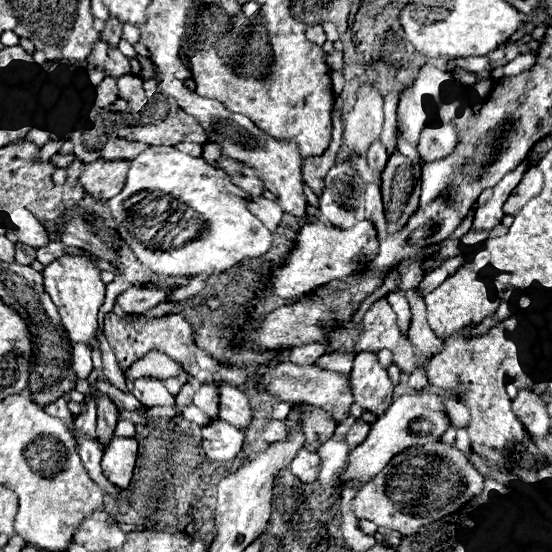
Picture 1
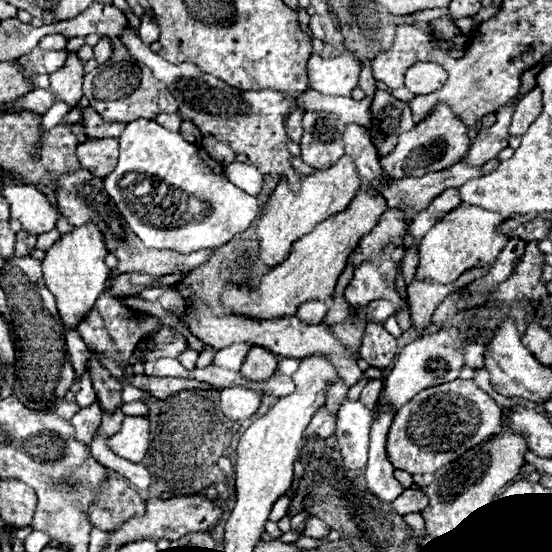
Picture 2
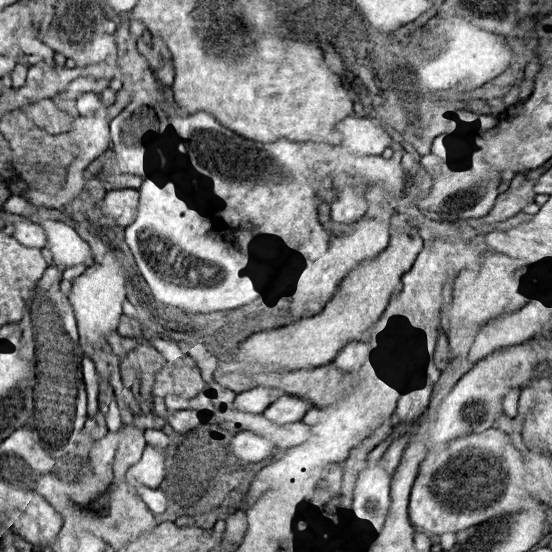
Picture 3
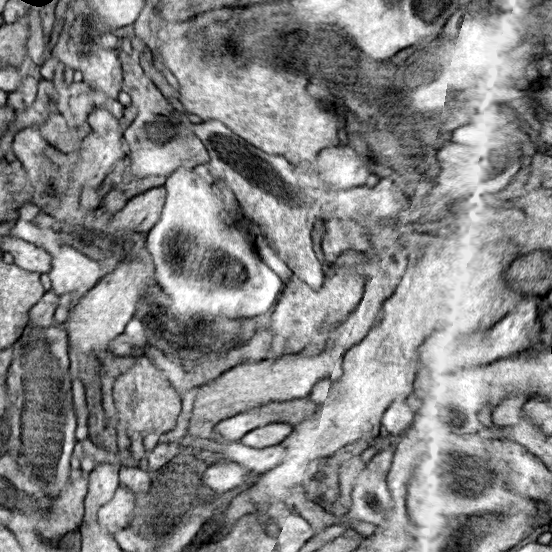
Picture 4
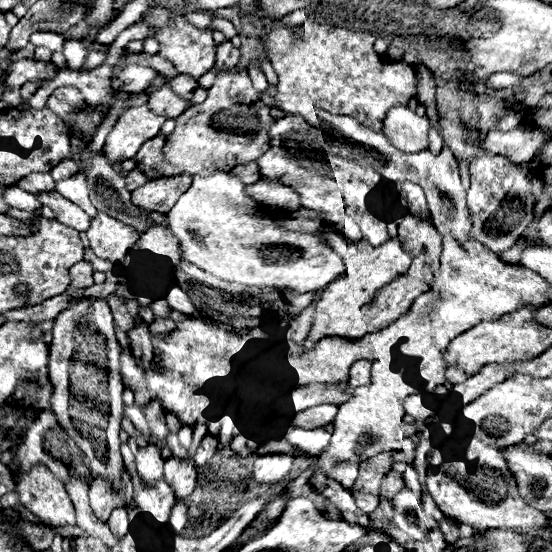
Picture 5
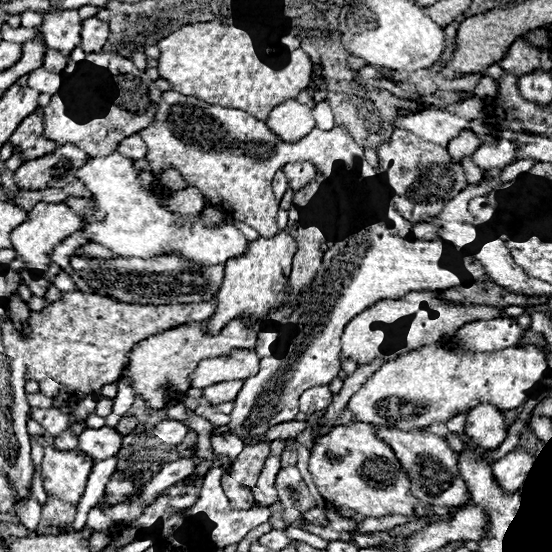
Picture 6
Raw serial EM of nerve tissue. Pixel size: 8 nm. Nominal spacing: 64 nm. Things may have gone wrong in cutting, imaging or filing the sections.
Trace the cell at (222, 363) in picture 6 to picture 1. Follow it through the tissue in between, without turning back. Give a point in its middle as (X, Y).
(208, 397)

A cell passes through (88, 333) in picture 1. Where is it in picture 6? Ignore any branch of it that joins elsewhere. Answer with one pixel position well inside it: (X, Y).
(48, 223)

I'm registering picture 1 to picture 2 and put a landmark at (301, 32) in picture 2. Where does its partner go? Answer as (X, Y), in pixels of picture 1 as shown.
(326, 74)

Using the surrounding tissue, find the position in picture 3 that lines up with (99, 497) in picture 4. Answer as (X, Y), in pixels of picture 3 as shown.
(126, 458)

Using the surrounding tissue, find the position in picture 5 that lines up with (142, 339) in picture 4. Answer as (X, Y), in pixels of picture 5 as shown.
(188, 304)

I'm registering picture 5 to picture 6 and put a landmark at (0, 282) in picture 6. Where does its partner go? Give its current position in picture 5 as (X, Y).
(117, 296)

